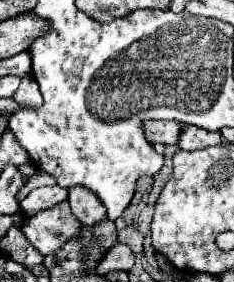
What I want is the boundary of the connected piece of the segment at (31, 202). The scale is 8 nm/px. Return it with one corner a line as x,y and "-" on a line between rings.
44,186
44,188
36,188
32,190
22,202
22,210
32,216
40,210
46,210
46,208
52,208
56,206
58,202
66,200
66,194
68,194
68,188
62,188
62,186

